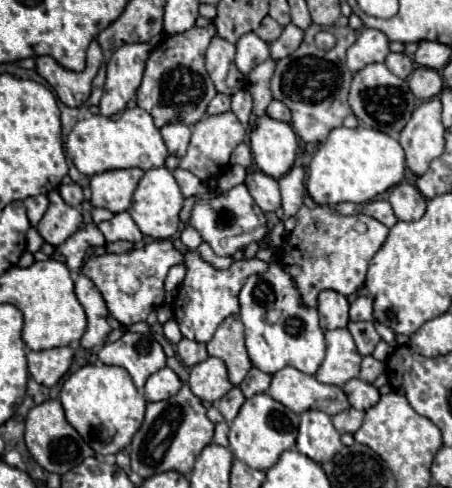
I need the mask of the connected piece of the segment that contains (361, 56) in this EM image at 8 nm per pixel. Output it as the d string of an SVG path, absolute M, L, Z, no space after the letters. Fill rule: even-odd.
M364 28L356 42L348 48L348 68L356 72L372 62L384 62L386 56L390 54L388 44L390 40L384 32Z

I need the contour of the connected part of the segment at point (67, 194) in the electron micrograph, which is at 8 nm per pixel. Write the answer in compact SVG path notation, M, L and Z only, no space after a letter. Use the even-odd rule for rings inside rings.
M70 184L70 186L60 186L60 194L64 198L66 204L70 206L80 206L84 202L84 190L78 184Z

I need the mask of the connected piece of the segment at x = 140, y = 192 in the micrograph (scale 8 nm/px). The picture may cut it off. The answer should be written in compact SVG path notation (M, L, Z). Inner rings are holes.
M160 166L160 168L148 170L144 178L138 182L138 188L134 192L134 202L128 212L144 236L150 236L152 240L164 240L178 232L178 224L180 224L178 212L182 208L182 202L184 202L184 196L180 192L180 186L174 174L164 166Z

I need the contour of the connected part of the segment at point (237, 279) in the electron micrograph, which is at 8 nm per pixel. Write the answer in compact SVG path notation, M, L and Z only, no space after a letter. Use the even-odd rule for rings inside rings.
M186 252L186 278L182 282L182 286L178 288L178 294L174 298L172 310L174 310L174 320L180 326L182 336L186 336L188 340L196 340L196 342L210 342L210 338L214 336L216 328L220 326L220 322L232 314L238 314L240 306L238 306L238 292L244 286L246 278L252 274L260 274L268 268L266 262L254 258L254 260L236 260L232 262L232 266L228 270L214 270L210 264L206 264L196 252Z

